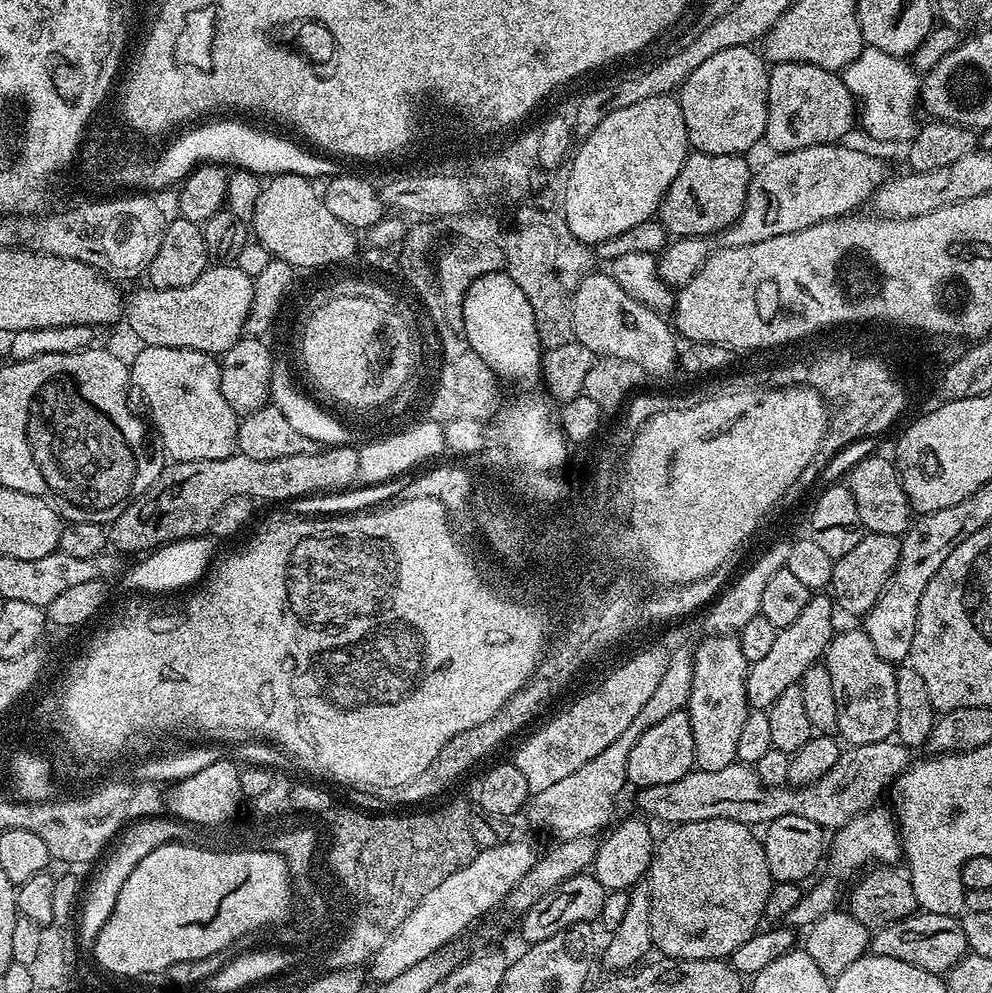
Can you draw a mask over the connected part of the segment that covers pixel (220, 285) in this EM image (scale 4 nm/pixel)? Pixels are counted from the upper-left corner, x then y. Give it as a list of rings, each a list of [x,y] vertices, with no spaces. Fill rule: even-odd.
[[[216,262],[190,286],[143,286],[126,300],[128,328],[150,348],[185,348],[222,354],[245,335],[245,324],[254,298],[253,277],[228,262]]]

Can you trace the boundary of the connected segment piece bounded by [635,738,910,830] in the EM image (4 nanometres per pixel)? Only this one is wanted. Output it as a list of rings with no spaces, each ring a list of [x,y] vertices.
[[[889,738],[882,742],[857,744],[841,751],[838,762],[826,770],[813,784],[799,786],[769,786],[757,778],[755,771],[749,765],[739,762],[726,766],[722,770],[693,770],[688,772],[678,782],[670,782],[666,786],[641,788],[635,794],[636,804],[645,812],[645,817],[653,816],[661,820],[664,826],[675,826],[686,822],[702,822],[710,818],[726,818],[739,824],[749,826],[766,826],[774,818],[782,818],[786,814],[798,814],[802,818],[810,818],[810,822],[818,822],[818,826],[825,830],[837,830],[851,819],[863,814],[868,809],[875,809],[880,794],[891,785],[892,781],[908,767],[910,763],[910,748],[901,744],[896,738]]]

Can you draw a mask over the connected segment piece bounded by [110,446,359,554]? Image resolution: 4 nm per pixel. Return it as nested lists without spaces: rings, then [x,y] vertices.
[[[325,447],[310,454],[298,454],[294,458],[278,458],[270,462],[258,462],[258,458],[246,458],[233,454],[217,460],[178,460],[169,463],[169,468],[161,467],[156,473],[156,480],[137,500],[132,501],[122,514],[110,524],[110,544],[117,553],[138,552],[148,554],[163,544],[176,540],[203,537],[209,531],[222,506],[231,496],[250,496],[253,501],[284,500],[291,502],[296,497],[309,494],[327,494],[333,490],[344,490],[357,479],[359,470],[359,451],[355,447]]]

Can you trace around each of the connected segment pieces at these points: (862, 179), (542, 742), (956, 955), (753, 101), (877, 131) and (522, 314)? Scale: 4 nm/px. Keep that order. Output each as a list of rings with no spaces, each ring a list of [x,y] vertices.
[[[840,142],[835,144],[819,144],[818,146],[806,146],[802,150],[794,150],[793,152],[777,152],[769,155],[769,160],[766,161],[757,172],[755,169],[755,171],[751,173],[744,208],[732,223],[729,224],[727,228],[723,229],[723,247],[737,248],[738,246],[750,246],[754,242],[766,242],[766,238],[778,238],[782,234],[794,234],[798,230],[806,230],[806,226],[814,226],[823,220],[834,220],[841,216],[847,216],[856,209],[859,209],[856,208],[859,204],[864,203],[867,199],[869,201],[873,197],[876,189],[879,188],[881,184],[885,183],[886,175],[884,176],[884,164],[878,157],[871,156],[868,152],[859,152],[856,148],[843,148],[844,146],[845,145]]]
[[[644,648],[637,656],[620,664],[593,692],[580,696],[569,708],[564,708],[553,720],[548,720],[514,756],[518,770],[522,770],[526,778],[529,793],[535,794],[554,786],[562,778],[567,778],[578,770],[578,766],[586,766],[590,758],[598,758],[614,738],[634,722],[634,717],[646,702],[650,702],[650,694],[658,690],[658,682],[662,682],[662,674],[668,669],[669,649]]]
[[[917,910],[898,922],[875,929],[870,936],[870,952],[874,956],[889,956],[910,962],[927,972],[946,974],[970,951],[957,917]]]
[[[734,46],[730,50],[718,50],[718,54],[710,54],[710,58],[706,58],[706,62],[702,62],[702,66],[698,66],[698,70],[694,70],[694,74],[690,74],[690,78],[686,78],[686,82],[678,89],[678,99],[680,101],[680,109],[682,110],[682,118],[686,122],[689,145],[697,152],[705,152],[706,154],[714,154],[715,156],[718,154],[739,156],[741,154],[748,154],[748,151],[750,151],[756,143],[761,143],[761,141],[764,140],[764,127],[768,121],[769,71],[769,65],[766,63],[763,55],[752,46]]]
[[[865,47],[864,51],[854,58],[842,70],[844,85],[852,92],[858,101],[858,120],[864,123],[864,128],[876,140],[904,140],[911,141],[916,135],[918,121],[916,122],[916,108],[918,112],[918,101],[920,98],[920,86],[922,76],[907,59],[899,56],[891,56],[880,49]]]
[[[506,271],[488,272],[480,279],[472,281],[464,292],[462,318],[463,334],[489,373],[495,373],[504,382],[509,376],[519,376],[526,380],[529,376],[537,375],[536,319],[528,311],[526,294],[522,294],[520,287],[511,280]]]

